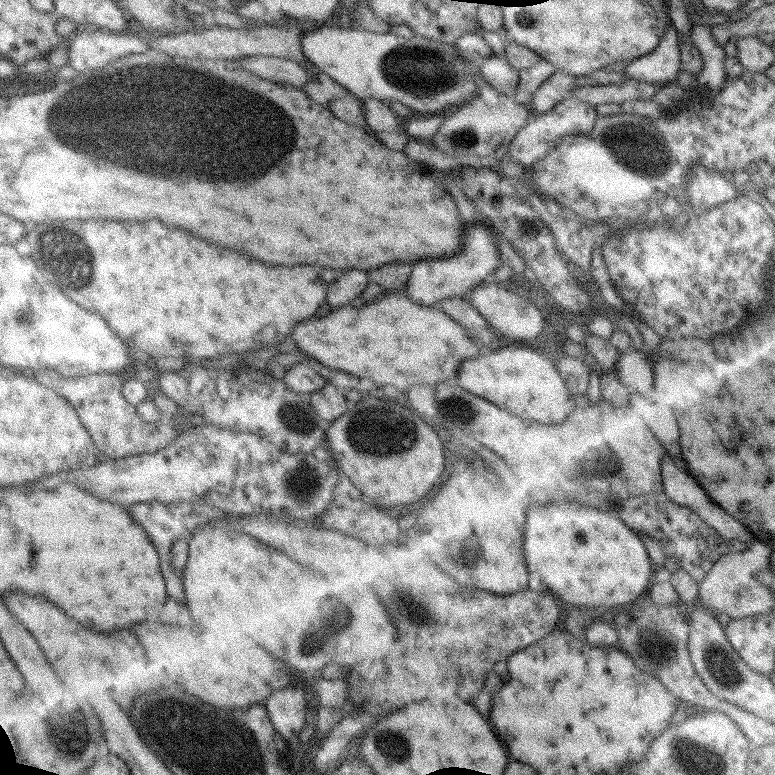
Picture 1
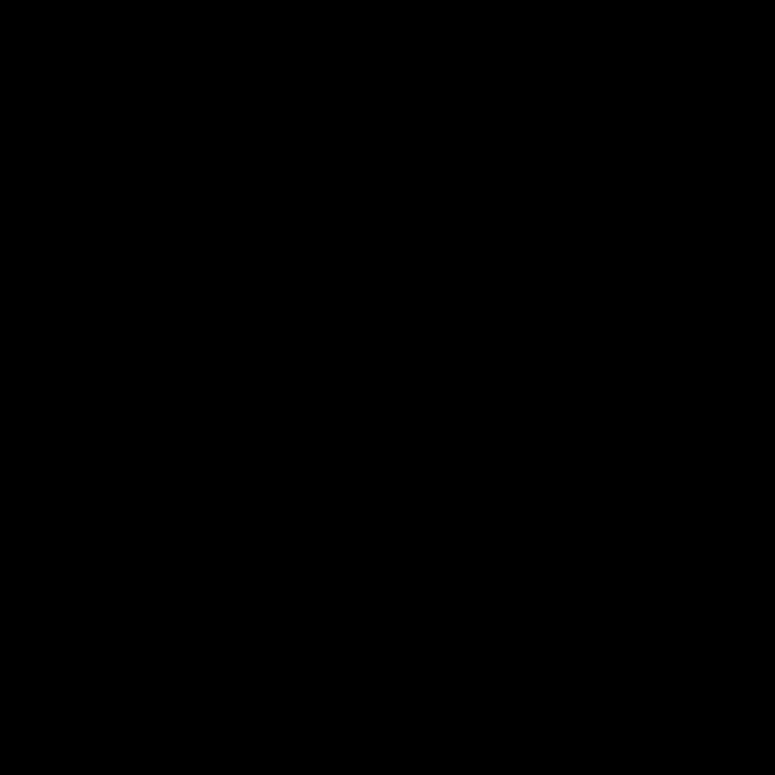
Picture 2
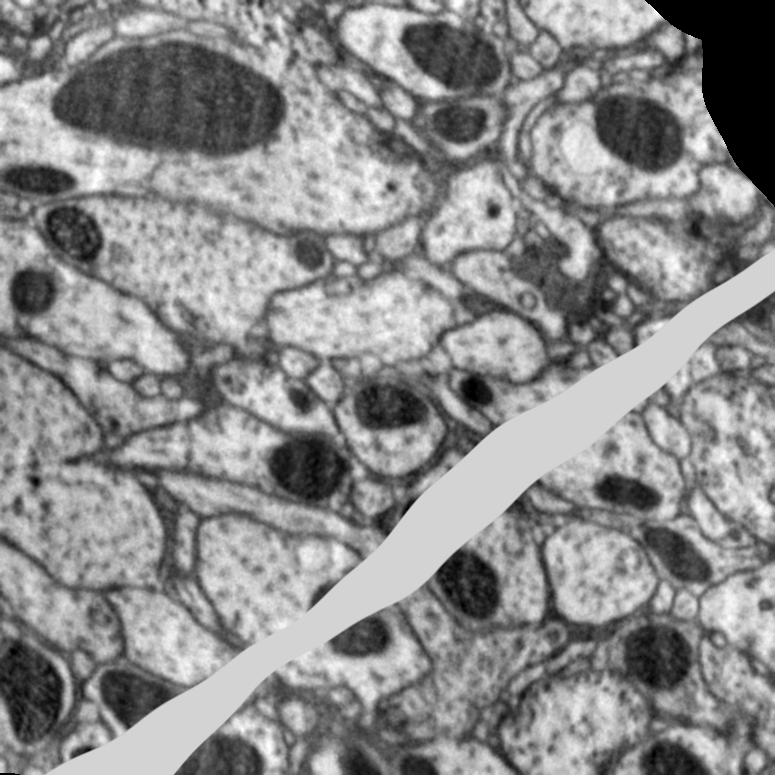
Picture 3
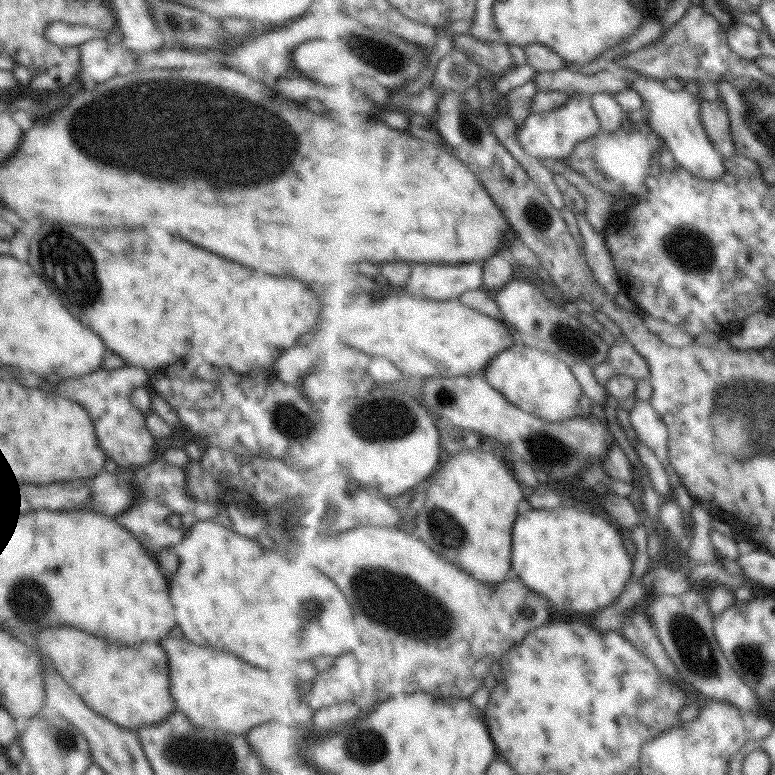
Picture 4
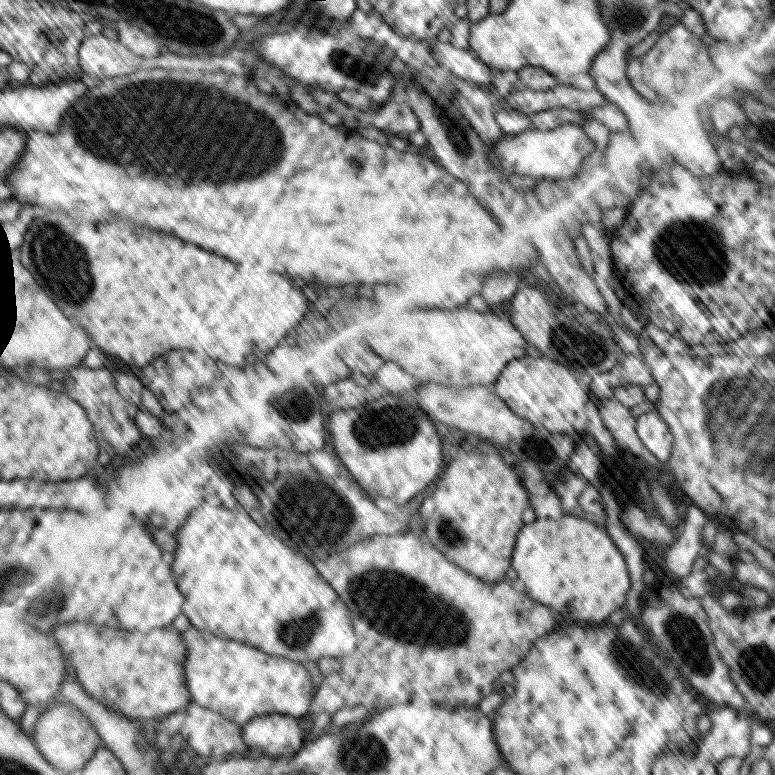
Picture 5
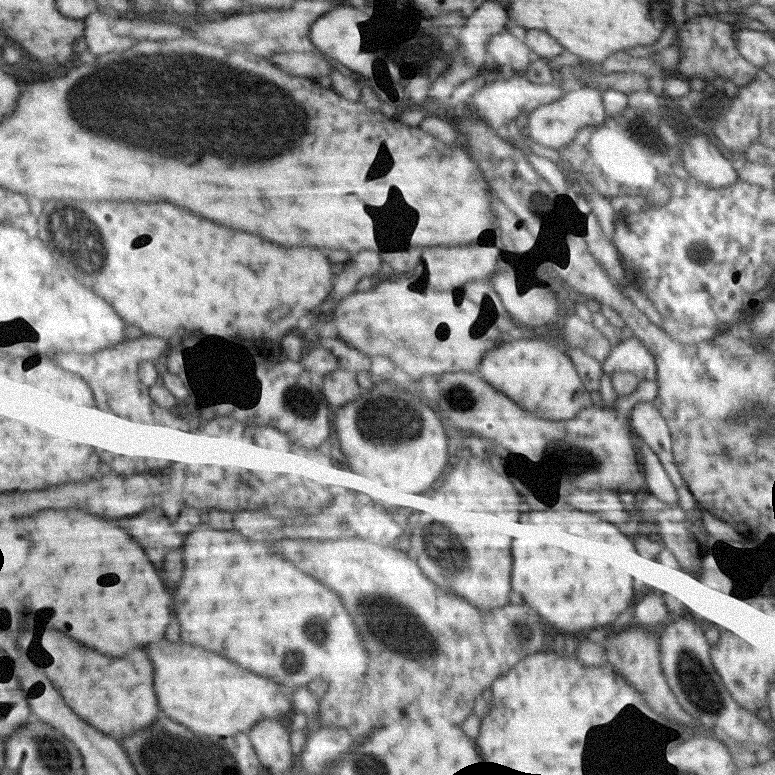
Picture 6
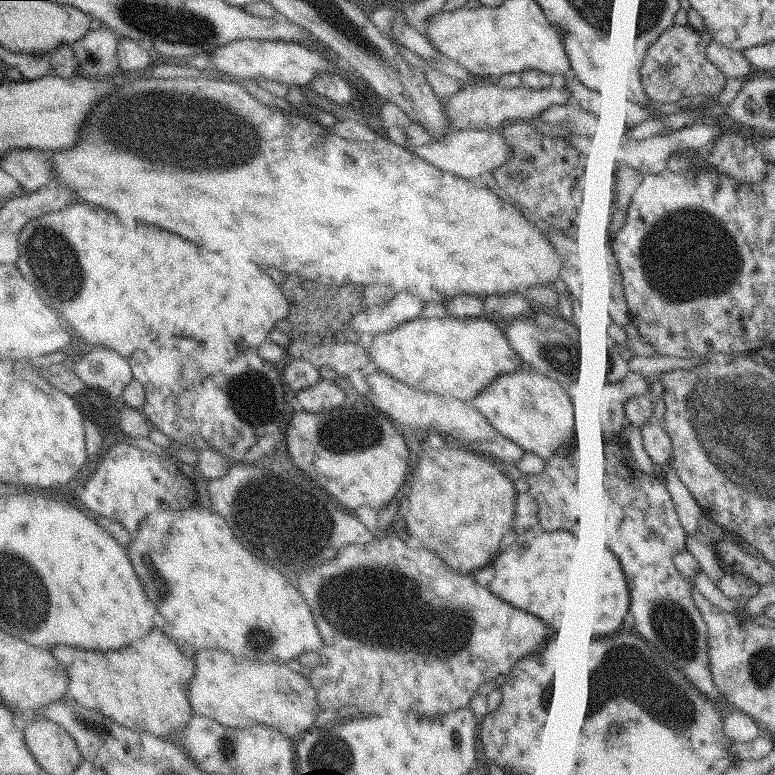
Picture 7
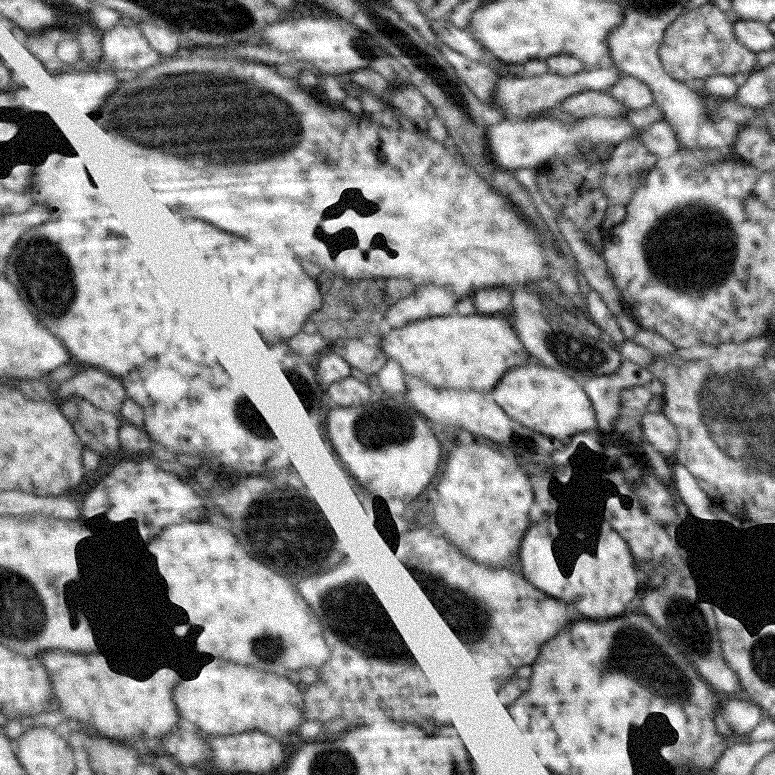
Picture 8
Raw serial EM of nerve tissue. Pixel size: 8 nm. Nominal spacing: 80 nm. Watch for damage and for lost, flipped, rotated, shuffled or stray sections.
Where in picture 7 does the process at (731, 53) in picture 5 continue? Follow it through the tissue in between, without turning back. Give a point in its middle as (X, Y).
(733, 64)

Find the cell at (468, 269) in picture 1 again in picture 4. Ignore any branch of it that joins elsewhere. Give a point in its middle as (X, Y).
(435, 282)

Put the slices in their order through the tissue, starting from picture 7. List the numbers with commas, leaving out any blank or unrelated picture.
7, 8, 5, 4, 6, 1, 3

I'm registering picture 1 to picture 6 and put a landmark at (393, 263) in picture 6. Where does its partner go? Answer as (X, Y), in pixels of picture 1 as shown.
(378, 286)

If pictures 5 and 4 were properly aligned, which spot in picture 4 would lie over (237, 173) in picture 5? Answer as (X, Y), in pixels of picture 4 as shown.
(244, 179)

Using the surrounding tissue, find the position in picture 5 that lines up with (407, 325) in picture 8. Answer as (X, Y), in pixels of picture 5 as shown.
(409, 321)

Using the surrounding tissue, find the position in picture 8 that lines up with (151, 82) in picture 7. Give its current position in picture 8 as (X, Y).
(182, 74)

